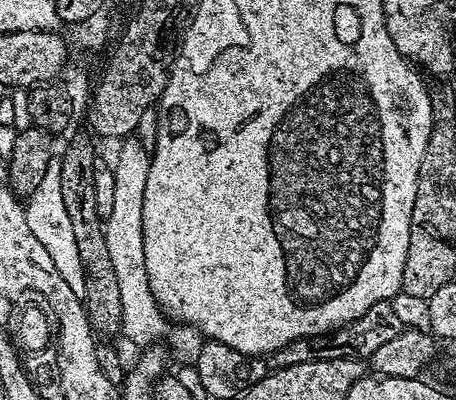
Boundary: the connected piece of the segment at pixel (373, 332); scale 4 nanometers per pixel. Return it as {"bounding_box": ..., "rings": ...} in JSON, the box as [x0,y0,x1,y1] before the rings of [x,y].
{"bounding_box":[270,302,405,368],"rings":[[[378,302],[365,312],[365,316],[357,316],[349,324],[342,326],[340,330],[332,330],[330,334],[319,334],[315,338],[302,338],[289,343],[285,348],[275,351],[270,355],[271,366],[278,368],[289,365],[307,364],[309,361],[329,361],[334,358],[370,359],[381,344],[393,340],[393,336],[400,334],[405,329],[403,318],[394,310],[391,302]]]}

